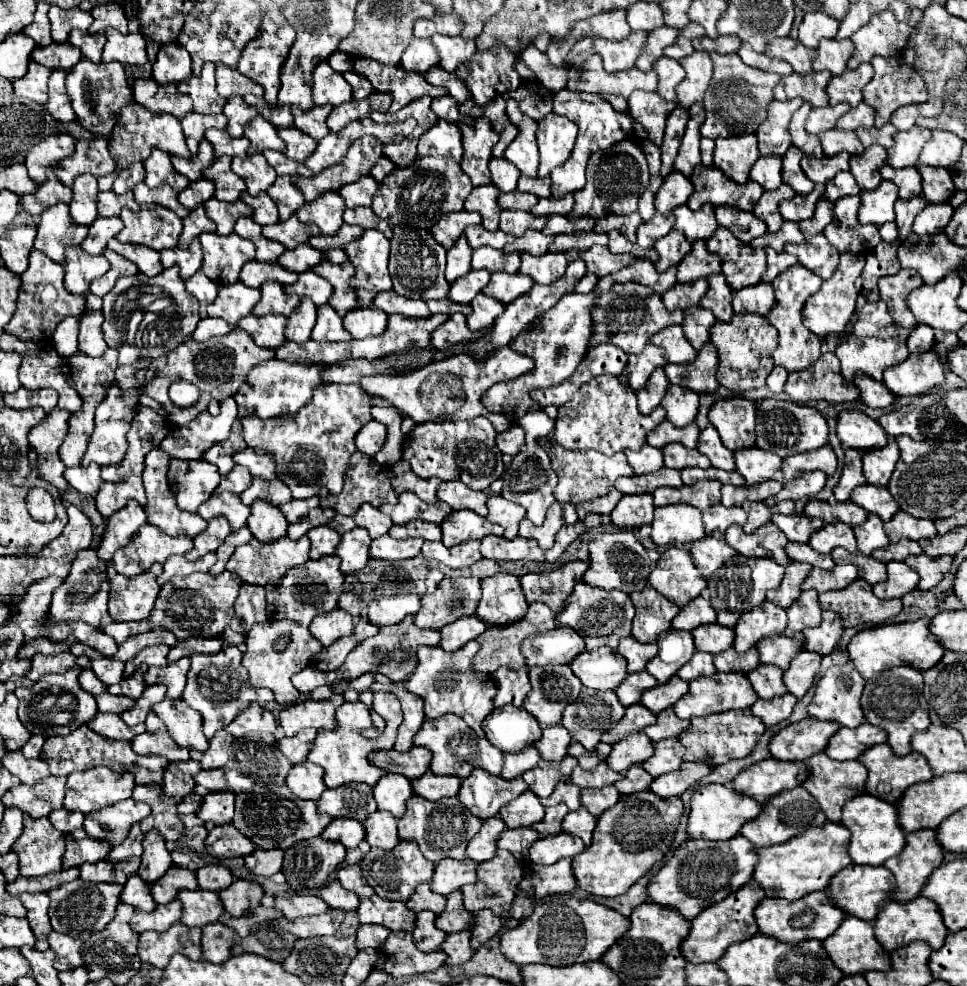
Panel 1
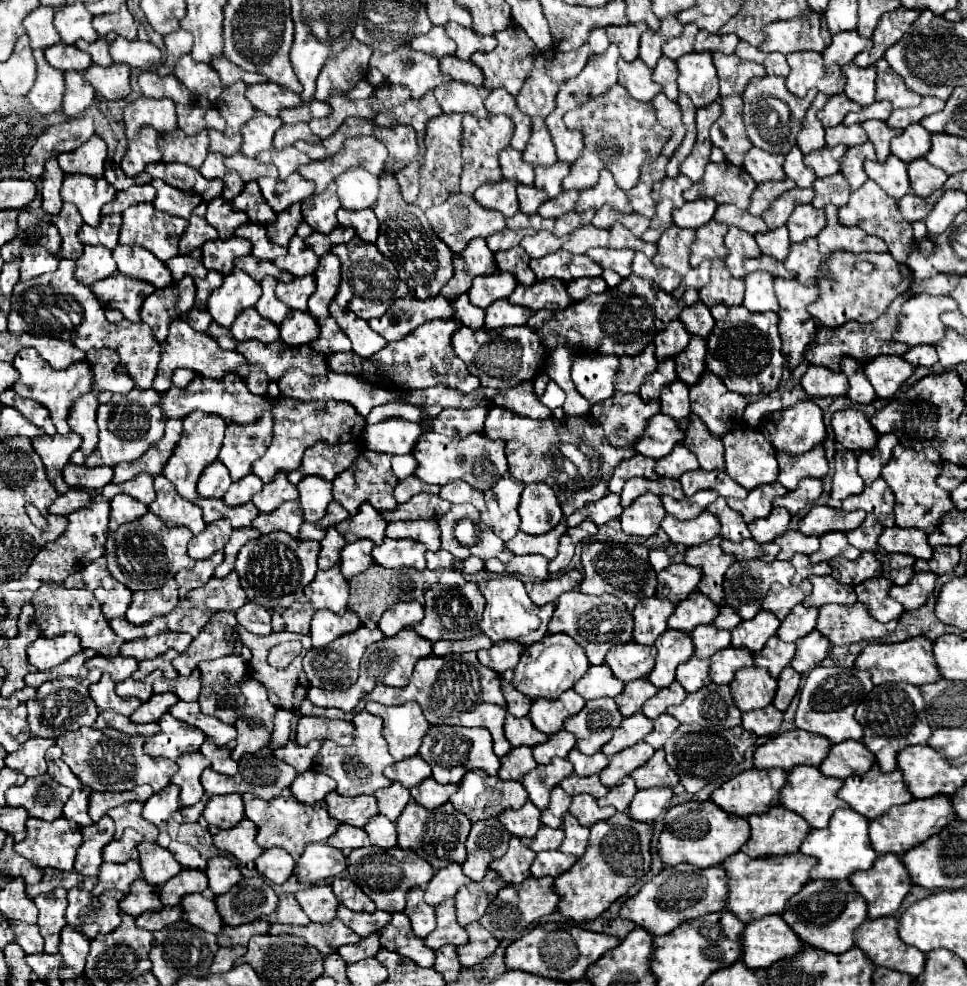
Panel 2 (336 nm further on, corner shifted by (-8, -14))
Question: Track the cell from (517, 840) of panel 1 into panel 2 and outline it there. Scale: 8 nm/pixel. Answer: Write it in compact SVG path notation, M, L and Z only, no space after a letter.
M512 836L508 852L502 858L490 862L490 868L496 870L502 878L506 878L506 882L518 884L530 876L530 864L534 862L534 858L536 852L522 846L522 842L516 836Z

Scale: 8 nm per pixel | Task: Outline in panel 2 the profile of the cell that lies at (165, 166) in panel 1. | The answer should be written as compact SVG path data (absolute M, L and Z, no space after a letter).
M144 128L136 142L128 142L128 150L122 158L120 168L130 176L136 178L144 172L146 164L160 162L160 150L158 150L158 132L154 128Z

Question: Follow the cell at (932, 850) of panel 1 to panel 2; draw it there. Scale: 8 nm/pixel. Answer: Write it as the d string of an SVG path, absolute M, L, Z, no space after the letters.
M896 854L878 856L878 862L862 874L850 878L868 904L868 918L892 916L912 888L912 878Z

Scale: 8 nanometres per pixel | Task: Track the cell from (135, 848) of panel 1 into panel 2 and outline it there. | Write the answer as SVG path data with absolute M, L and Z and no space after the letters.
M126 828L120 840L112 840L104 852L102 858L104 862L116 862L116 864L124 864L128 860L138 860L138 850L136 846L142 842L142 834L138 834L132 828Z

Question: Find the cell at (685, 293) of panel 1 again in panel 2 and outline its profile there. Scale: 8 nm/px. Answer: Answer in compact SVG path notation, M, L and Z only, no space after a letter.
M704 260L698 268L691 268L683 277L680 288L676 288L676 290L672 292L672 296L674 296L674 298L682 298L684 289L694 287L700 290L704 287L710 280L710 267L711 261Z

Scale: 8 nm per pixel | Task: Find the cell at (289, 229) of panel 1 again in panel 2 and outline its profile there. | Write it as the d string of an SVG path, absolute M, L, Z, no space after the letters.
M292 204L290 208L286 208L284 212L278 214L274 224L268 224L268 238L272 242L276 242L278 246L288 246L290 238L296 234L296 228L302 224L302 212L300 212L300 204Z

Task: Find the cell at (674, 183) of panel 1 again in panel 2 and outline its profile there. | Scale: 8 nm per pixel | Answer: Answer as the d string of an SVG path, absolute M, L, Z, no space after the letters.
M678 174L676 178L664 178L662 182L658 182L652 190L652 198L654 202L660 202L662 198L670 198L674 202L676 208L680 208L684 204L682 192L688 190L692 186L692 180L686 178L684 174Z

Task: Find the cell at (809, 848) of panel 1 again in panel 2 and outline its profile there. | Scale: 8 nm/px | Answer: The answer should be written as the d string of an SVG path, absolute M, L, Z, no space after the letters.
M742 852L732 854L730 858L724 860L724 868L730 878L728 882L730 896L726 908L746 924L768 914L782 914L782 910L786 910L786 902L790 902L790 898L798 894L798 890L802 890L802 886L810 880L810 870L814 862L818 860L802 852L766 858L750 858L748 854Z

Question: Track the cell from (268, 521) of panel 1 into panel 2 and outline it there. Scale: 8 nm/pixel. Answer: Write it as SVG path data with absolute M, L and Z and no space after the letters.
M284 502L278 510L272 510L268 514L260 514L252 522L252 528L260 530L260 534L284 530L294 538L298 538L300 526L302 526L302 514L298 508L298 502Z

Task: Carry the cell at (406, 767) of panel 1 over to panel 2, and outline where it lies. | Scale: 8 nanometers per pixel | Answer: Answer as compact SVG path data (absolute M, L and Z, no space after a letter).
M410 756L406 760L400 760L400 762L394 762L392 766L388 766L384 770L384 774L390 780L400 782L406 788L412 788L412 786L424 782L428 776L432 776L432 770L420 756Z

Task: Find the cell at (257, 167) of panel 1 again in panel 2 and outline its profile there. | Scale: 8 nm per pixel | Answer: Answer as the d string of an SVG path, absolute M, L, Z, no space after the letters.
M234 154L230 158L224 160L226 168L228 170L234 170L242 176L244 182L252 182L252 180L258 180L262 176L272 176L272 178L278 178L278 172L272 164L260 164L258 160L252 160L252 158L246 158L244 154Z

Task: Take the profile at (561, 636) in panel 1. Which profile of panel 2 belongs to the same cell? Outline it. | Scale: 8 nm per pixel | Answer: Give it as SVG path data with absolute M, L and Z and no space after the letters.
M548 634L542 638L542 642L536 642L532 646L526 646L522 652L522 658L518 666L514 668L514 680L512 684L522 694L536 698L558 698L562 692L570 690L578 678L582 678L588 670L590 662L582 650L570 636L566 634Z

